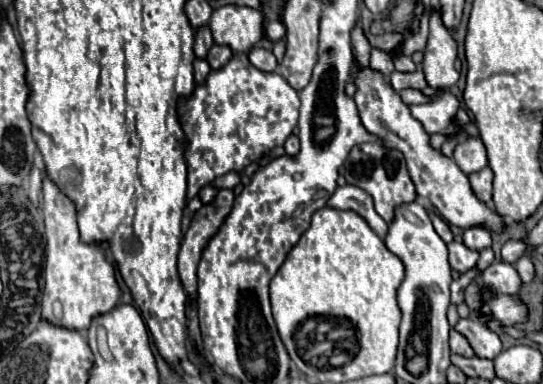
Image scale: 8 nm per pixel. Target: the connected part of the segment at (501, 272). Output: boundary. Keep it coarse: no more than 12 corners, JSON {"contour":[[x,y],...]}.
{"contour":[[494,261],[480,279],[484,299],[516,295],[522,287],[516,267]]}

